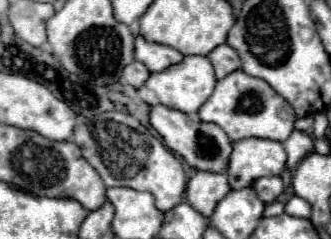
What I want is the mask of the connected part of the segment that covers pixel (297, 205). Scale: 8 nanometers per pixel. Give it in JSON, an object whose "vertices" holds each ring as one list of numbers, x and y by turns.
{"vertices":[[293,196,293,198,287,202,285,212,287,212,289,216,297,216,297,218,309,218,309,216,311,216,311,206,307,206,307,202,303,202,303,198]]}

